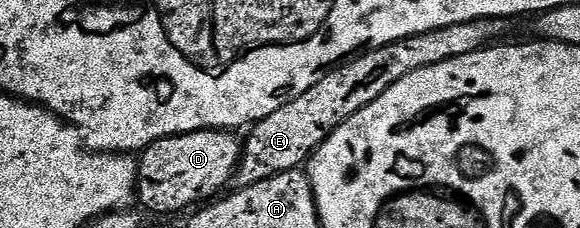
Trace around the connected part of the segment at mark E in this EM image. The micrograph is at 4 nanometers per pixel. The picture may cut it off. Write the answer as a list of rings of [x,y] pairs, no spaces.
[[[479,18],[473,22],[450,24],[446,28],[403,38],[389,46],[369,49],[329,69],[320,77],[318,84],[310,88],[310,92],[278,108],[278,112],[266,116],[247,131],[248,142],[246,138],[242,146],[235,185],[240,188],[253,186],[288,170],[301,169],[346,119],[374,104],[374,100],[378,100],[386,88],[398,84],[402,76],[410,76],[410,72],[418,72],[418,68],[434,68],[434,64],[458,60],[458,56],[470,56],[470,52],[499,43],[508,26],[509,23],[502,18]]]

